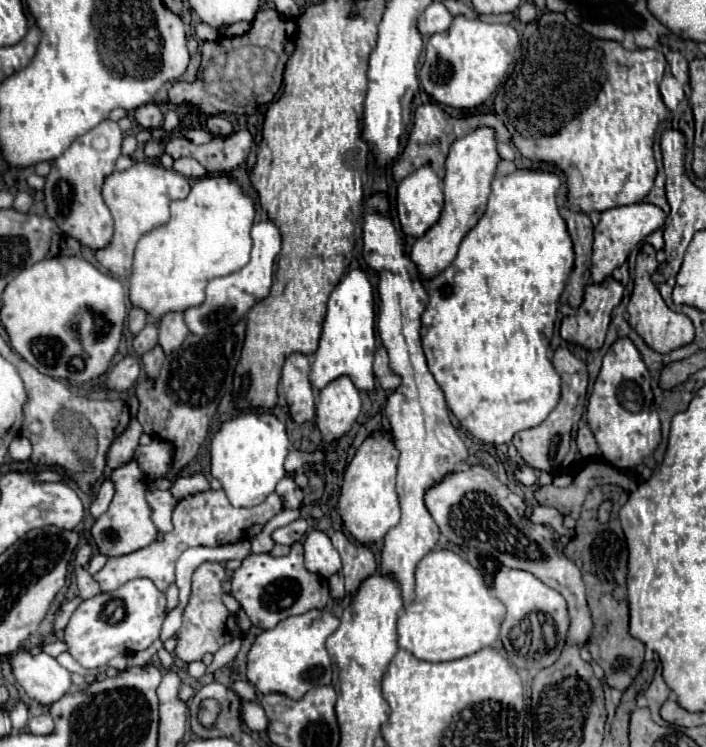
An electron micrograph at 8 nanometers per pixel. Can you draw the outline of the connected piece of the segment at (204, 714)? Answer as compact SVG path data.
M200 709L198 711L198 721L204 725L204 727L212 727L216 723L220 715L220 709Z

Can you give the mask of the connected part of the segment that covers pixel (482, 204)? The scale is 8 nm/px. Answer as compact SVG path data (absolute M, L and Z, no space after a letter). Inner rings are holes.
M488 127L476 129L474 133L452 143L446 159L446 167L444 167L444 177L442 177L444 207L442 207L440 219L420 239L416 239L416 243L410 249L410 259L412 263L416 263L416 271L420 279L432 279L440 275L440 271L444 271L444 267L448 267L454 261L460 241L478 223L478 219L486 209L490 183L494 179L498 161L500 161L500 155L496 151L494 131Z

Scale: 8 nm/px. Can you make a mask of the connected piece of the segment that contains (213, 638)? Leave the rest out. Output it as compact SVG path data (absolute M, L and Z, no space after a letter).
M202 563L192 575L192 593L184 611L182 627L176 631L176 657L184 663L200 661L206 653L216 653L222 645L232 643L234 639L242 639L240 621L234 613L230 613L222 603L222 579L226 577L226 569L220 563Z

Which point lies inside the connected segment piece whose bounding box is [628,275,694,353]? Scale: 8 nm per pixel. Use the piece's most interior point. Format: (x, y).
(663, 330)

